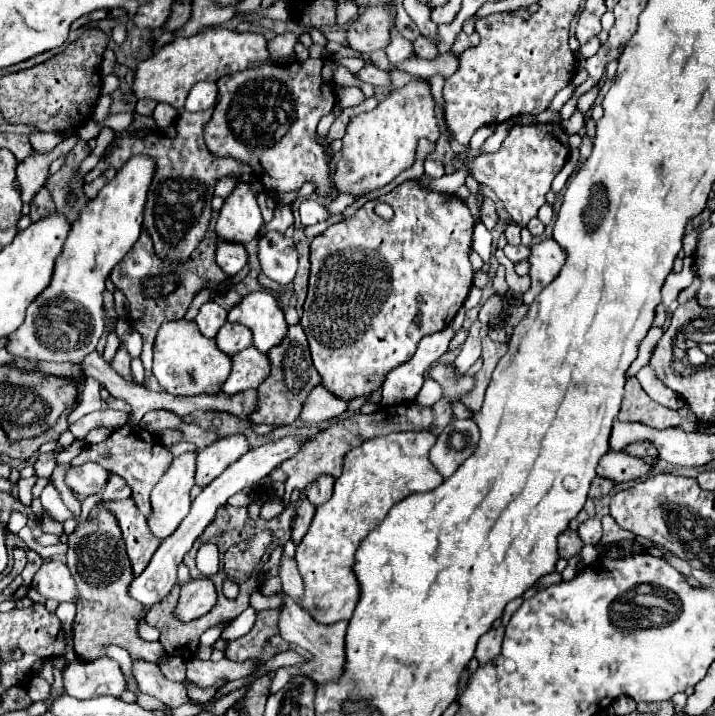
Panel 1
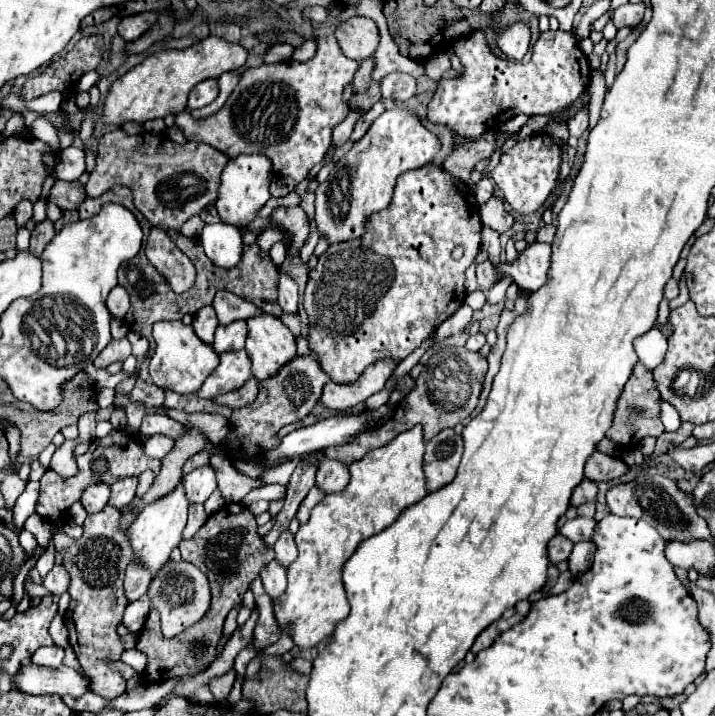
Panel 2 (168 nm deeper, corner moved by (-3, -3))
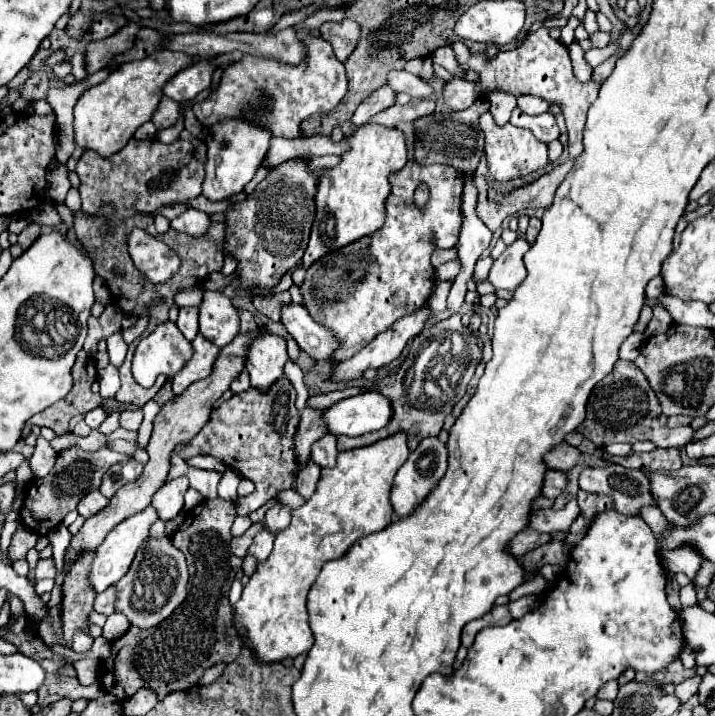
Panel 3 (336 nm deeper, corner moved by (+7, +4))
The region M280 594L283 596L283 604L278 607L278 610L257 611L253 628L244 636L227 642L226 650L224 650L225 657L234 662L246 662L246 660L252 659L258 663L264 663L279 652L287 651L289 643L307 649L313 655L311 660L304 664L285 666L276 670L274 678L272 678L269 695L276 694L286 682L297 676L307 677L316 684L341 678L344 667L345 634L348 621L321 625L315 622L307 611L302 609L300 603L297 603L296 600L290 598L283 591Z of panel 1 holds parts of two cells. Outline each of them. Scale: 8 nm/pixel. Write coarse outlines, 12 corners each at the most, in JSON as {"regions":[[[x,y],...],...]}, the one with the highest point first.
{"regions":[[[285,592],[278,630],[313,658],[281,667],[269,695],[293,677],[341,678],[348,621],[321,625]],[[278,610],[256,612],[247,634],[227,642],[225,657],[264,663],[289,643]]]}

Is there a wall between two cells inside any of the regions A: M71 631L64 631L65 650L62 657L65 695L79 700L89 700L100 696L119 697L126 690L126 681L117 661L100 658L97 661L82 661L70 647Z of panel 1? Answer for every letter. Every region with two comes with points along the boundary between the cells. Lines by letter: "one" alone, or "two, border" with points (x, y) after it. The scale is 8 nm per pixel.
A: one

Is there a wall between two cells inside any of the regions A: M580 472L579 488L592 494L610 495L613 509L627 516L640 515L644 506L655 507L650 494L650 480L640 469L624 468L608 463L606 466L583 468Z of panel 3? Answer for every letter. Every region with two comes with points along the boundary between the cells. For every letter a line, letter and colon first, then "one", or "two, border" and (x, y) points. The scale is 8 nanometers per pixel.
A: one

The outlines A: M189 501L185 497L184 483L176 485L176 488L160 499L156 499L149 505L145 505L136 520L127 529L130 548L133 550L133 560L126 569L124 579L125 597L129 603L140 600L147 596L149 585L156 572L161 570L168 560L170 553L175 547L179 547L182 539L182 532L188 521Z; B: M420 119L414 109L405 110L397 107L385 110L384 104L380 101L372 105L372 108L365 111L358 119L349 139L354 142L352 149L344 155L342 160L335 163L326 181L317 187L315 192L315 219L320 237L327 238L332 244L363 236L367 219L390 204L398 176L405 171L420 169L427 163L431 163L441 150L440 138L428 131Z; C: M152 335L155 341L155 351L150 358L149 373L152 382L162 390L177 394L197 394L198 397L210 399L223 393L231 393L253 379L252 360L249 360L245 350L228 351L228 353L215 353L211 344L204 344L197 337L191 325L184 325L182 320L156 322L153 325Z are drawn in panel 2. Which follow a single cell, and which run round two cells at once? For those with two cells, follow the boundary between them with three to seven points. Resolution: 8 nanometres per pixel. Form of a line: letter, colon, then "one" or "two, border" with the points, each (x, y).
A: two, border (134, 559), (144, 565), (154, 574)
B: two, border (385, 111), (369, 127), (354, 142)
C: two, border (219, 354), (218, 363), (203, 381), (197, 390), (197, 394)

